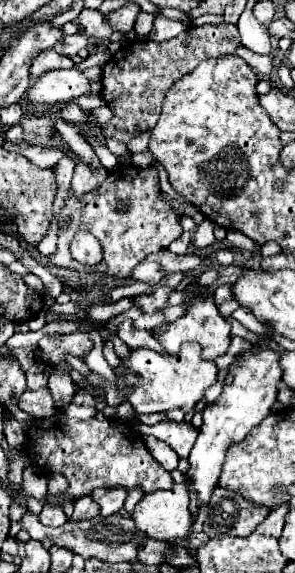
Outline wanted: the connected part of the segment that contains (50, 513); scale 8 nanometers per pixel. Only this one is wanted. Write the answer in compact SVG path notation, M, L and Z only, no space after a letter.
M44 504L42 512L40 512L40 522L42 522L42 524L46 524L46 526L62 526L66 520L68 520L68 518L66 518L66 514L62 512L62 508Z

